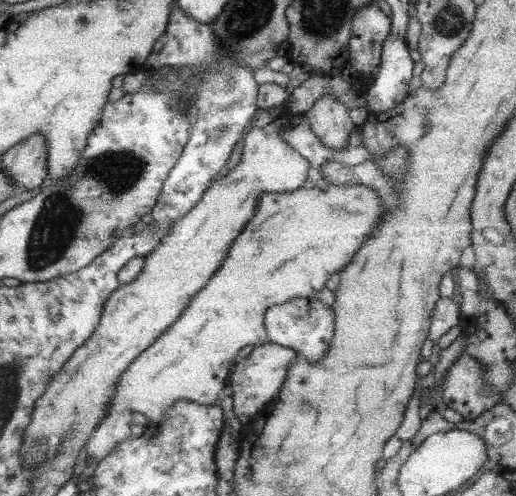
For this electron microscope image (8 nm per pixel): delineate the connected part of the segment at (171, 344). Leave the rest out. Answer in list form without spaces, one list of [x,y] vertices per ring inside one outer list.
[[[293,114],[282,132],[297,152],[301,153],[311,164],[308,181],[303,187],[293,192],[266,192],[258,204],[255,216],[248,222],[248,226],[233,243],[229,257],[221,266],[220,271],[213,275],[213,279],[191,301],[189,308],[182,312],[180,320],[168,332],[161,335],[145,352],[142,352],[133,364],[125,371],[117,382],[117,398],[109,407],[108,416],[102,420],[96,431],[93,431],[90,442],[83,448],[85,461],[107,458],[121,441],[131,436],[133,412],[143,414],[155,425],[165,420],[168,410],[181,400],[193,401],[199,404],[215,405],[223,397],[223,390],[232,385],[232,371],[236,368],[241,348],[249,344],[258,346],[268,342],[270,336],[265,328],[265,314],[273,305],[285,304],[296,298],[315,299],[319,292],[327,286],[332,274],[341,274],[351,265],[353,257],[361,251],[361,247],[369,236],[376,231],[380,217],[384,213],[384,205],[377,189],[360,182],[350,182],[348,186],[340,187],[329,183],[322,173],[321,167],[327,161],[342,162],[344,166],[357,166],[367,160],[372,160],[378,168],[390,176],[398,178],[404,170],[408,159],[408,152],[403,147],[393,147],[382,159],[378,159],[364,143],[364,136],[360,128],[353,131],[348,138],[346,149],[336,151],[329,148],[312,129],[307,114]]]

